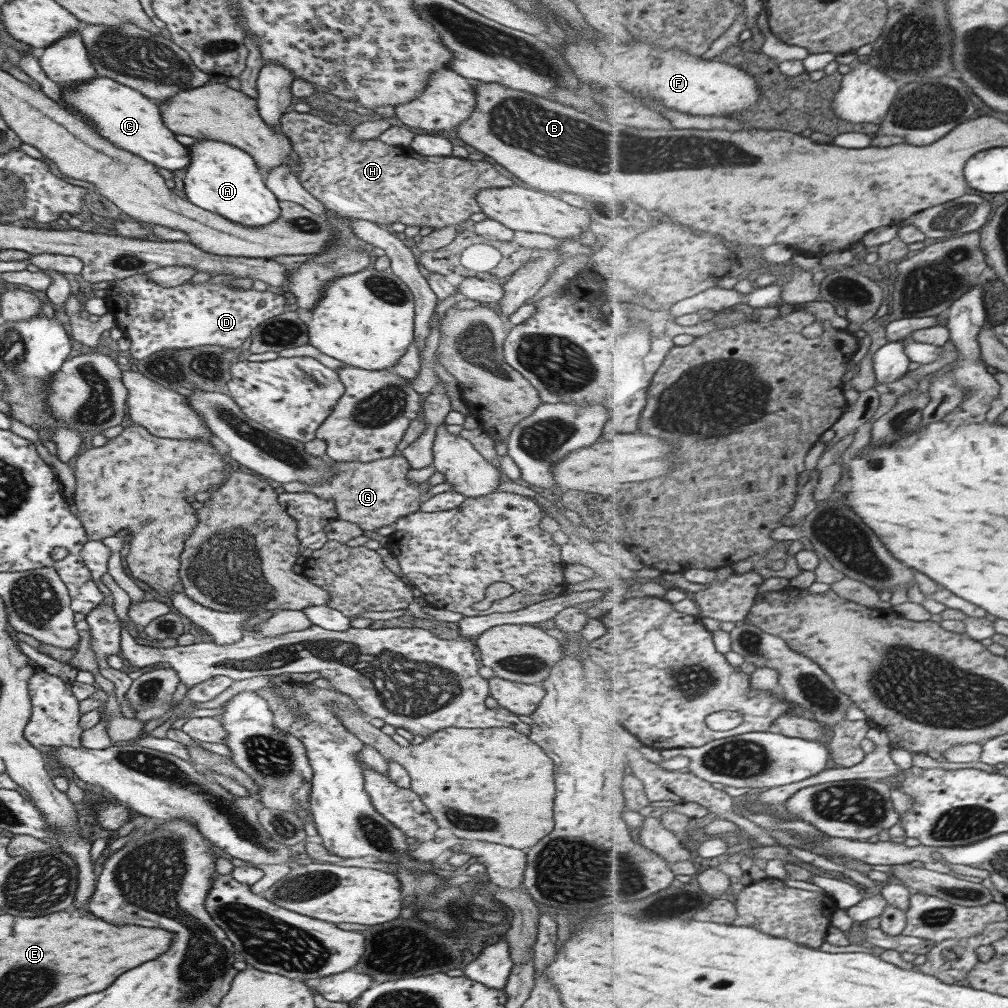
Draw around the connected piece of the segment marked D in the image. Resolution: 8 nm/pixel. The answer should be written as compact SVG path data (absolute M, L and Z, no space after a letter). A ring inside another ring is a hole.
M144 274L111 280L105 289L107 310L117 316L117 328L131 341L128 351L133 357L132 362L163 349L203 345L237 348L263 320L291 309L285 305L279 290L276 293L255 291L235 285L209 285L207 281L191 285L188 280L176 287L161 288ZM155 312L161 312L161 316L155 318Z

